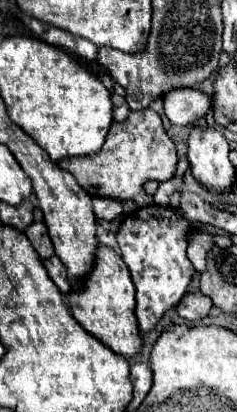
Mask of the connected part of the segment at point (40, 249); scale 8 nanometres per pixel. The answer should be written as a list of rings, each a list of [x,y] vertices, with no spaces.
[[[39,220],[39,222],[33,222],[27,230],[25,230],[29,242],[33,244],[33,248],[37,250],[37,254],[41,258],[49,258],[53,254],[53,246],[51,246],[51,240],[49,240],[49,234],[47,234],[47,226]]]

